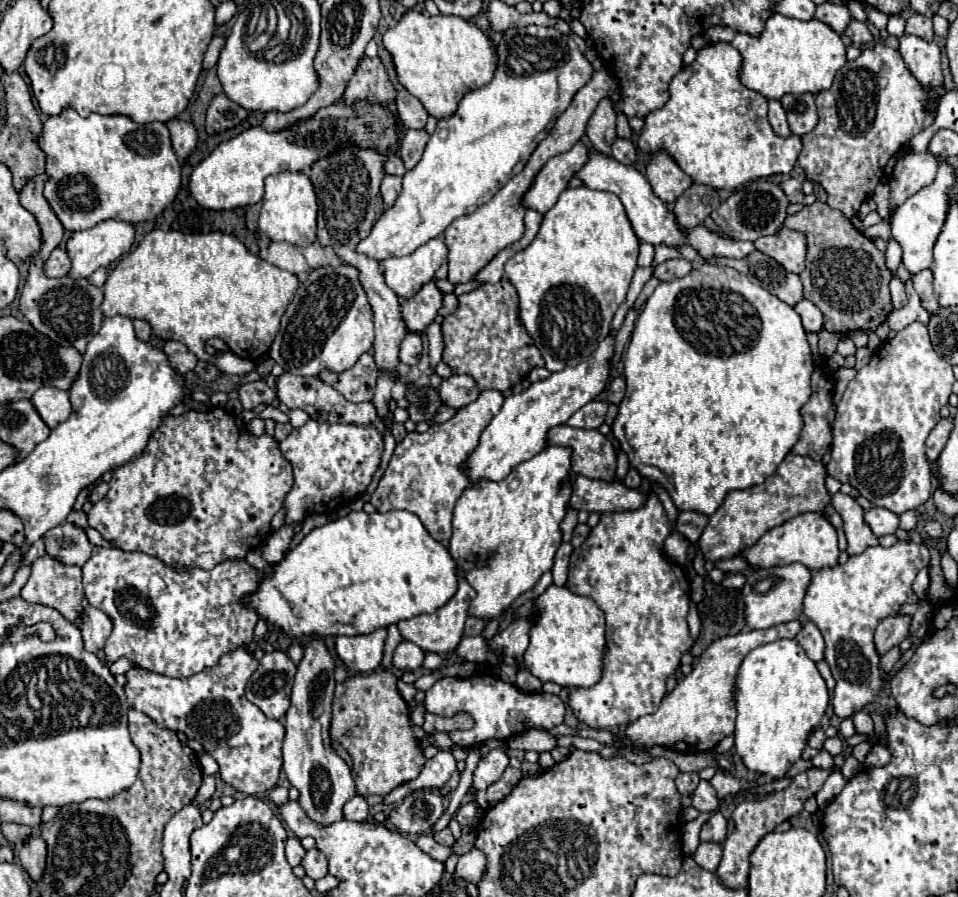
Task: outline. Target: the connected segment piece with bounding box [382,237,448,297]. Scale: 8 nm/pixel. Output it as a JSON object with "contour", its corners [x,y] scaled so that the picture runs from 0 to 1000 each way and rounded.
{"contour":[[[455,264],[445,273],[436,275],[426,287],[407,287],[401,289],[401,309],[407,322],[418,331],[430,331],[441,318],[445,318],[455,300],[463,293],[468,282],[466,271]]]}

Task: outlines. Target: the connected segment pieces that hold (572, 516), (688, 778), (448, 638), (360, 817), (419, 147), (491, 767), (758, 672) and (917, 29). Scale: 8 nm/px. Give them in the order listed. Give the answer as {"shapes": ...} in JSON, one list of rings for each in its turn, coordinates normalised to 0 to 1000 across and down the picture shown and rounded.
{"shapes":[[[[595,565],[595,570],[593,570],[591,579],[587,581],[587,601],[589,601],[591,605],[597,601],[597,592],[599,592],[599,588],[601,588],[601,585],[603,585],[603,570]]],[[[710,862],[706,868],[706,877],[712,886],[722,886],[724,880],[729,877],[729,873],[731,873],[729,862]]],[[[482,643],[480,650],[478,650],[478,659],[476,663],[463,674],[459,677],[455,683],[451,686],[436,686],[436,688],[430,688],[430,690],[424,690],[424,692],[418,692],[415,695],[415,701],[420,706],[420,710],[424,715],[430,715],[434,717],[441,726],[451,726],[451,728],[457,728],[457,730],[466,730],[466,728],[474,728],[478,717],[482,715],[484,710],[484,692],[489,690],[489,677],[491,677],[491,670],[495,668],[497,659],[489,652],[489,648]]],[[[372,886],[370,891],[365,891],[361,895],[361,900],[359,900],[359,913],[374,915],[374,918],[384,915],[384,897],[382,897],[382,891],[378,886]]],[[[436,144],[424,146],[424,151],[420,155],[420,168],[418,168],[418,177],[422,179],[424,188],[432,188],[436,184],[447,155],[449,155],[449,151],[443,144],[441,146],[436,146]]],[[[520,833],[516,837],[511,837],[509,842],[505,842],[495,860],[495,873],[493,873],[493,880],[501,882],[501,880],[507,880],[509,875],[518,873],[526,857],[530,855],[532,851],[532,844],[528,839],[528,833]]],[[[812,712],[802,719],[793,719],[785,724],[772,746],[766,761],[766,781],[768,781],[768,815],[766,815],[766,833],[775,844],[777,853],[783,860],[791,860],[797,864],[806,864],[816,868],[823,855],[835,846],[837,835],[841,833],[843,819],[856,808],[858,797],[866,784],[866,773],[858,753],[852,746],[852,739],[841,730],[831,712]]],[[[960,14],[950,17],[950,21],[946,23],[946,37],[956,39],[956,41],[962,41],[962,43],[967,43],[967,46],[973,46],[973,43],[975,43],[973,21],[971,21],[971,19],[965,19],[965,17],[960,17]]]]}

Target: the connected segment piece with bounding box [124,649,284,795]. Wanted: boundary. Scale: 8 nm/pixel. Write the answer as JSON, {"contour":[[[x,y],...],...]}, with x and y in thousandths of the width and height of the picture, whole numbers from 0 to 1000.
{"contour":[[[242,726],[232,732],[228,744],[207,753],[180,757],[161,753],[146,744],[132,750],[134,786],[159,799],[167,810],[190,815],[198,824],[209,824],[215,839],[230,853],[230,866],[255,886],[267,886],[288,875],[294,857],[296,808],[280,802],[265,784],[255,777],[255,766],[267,748],[269,737],[259,726]]]}

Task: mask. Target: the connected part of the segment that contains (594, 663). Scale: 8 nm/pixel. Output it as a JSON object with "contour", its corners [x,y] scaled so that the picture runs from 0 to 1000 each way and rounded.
{"contour":[[[574,652],[559,668],[562,686],[553,703],[553,719],[547,728],[547,741],[564,759],[576,759],[585,766],[614,768],[628,757],[633,726],[630,683],[614,666],[599,663],[593,654]]]}

